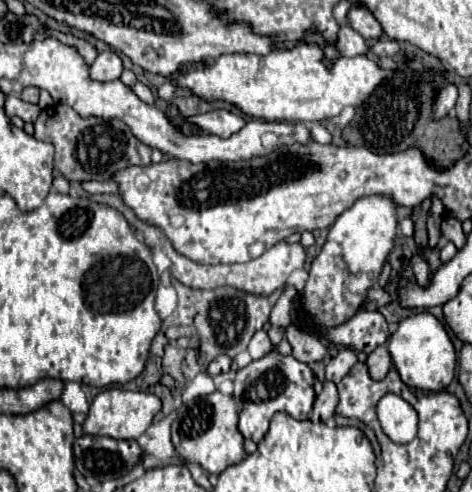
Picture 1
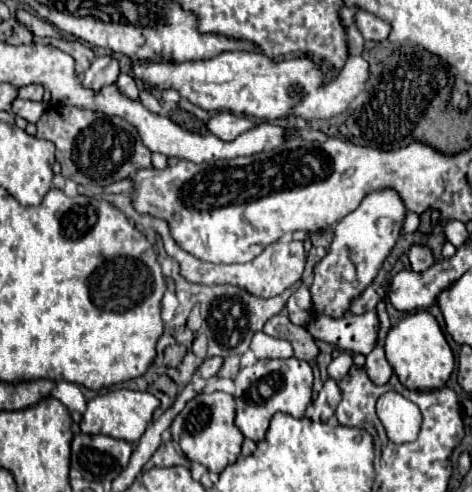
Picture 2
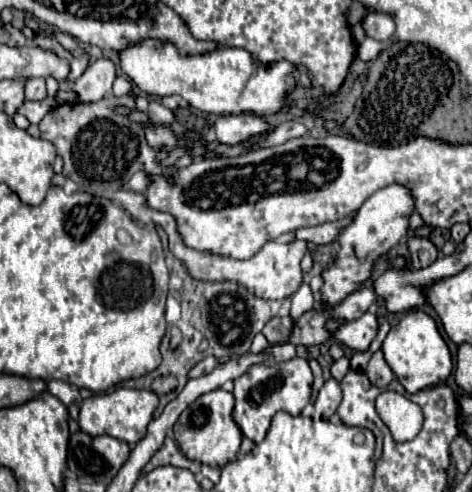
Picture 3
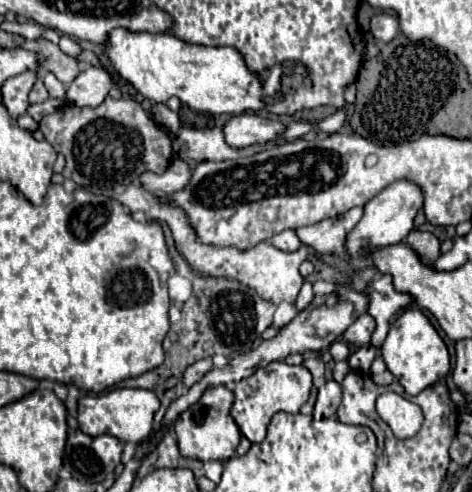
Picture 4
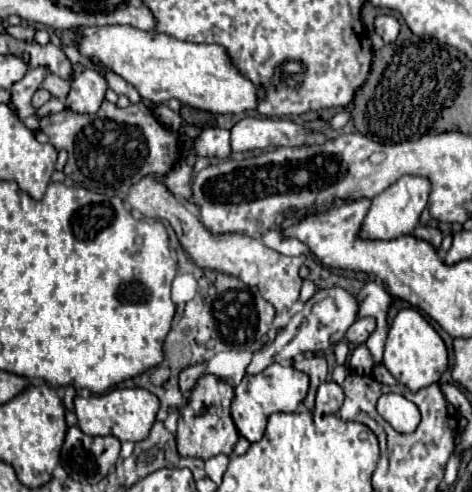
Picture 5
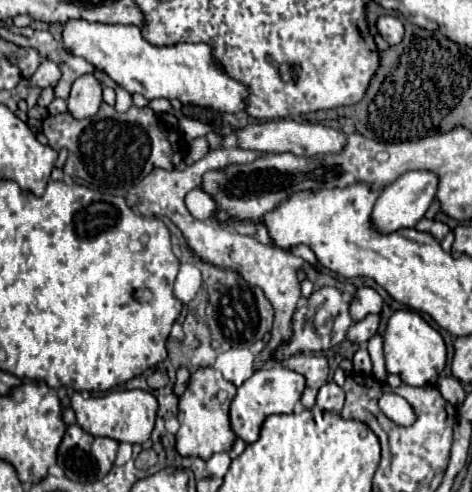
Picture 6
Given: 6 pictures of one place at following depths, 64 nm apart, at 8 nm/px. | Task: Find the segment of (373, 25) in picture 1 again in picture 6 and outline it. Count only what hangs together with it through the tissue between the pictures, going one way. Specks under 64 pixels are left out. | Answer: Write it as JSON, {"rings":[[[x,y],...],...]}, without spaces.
{"rings":[[[380,16],[376,28],[388,44],[398,44],[404,36],[404,26],[396,16]]]}

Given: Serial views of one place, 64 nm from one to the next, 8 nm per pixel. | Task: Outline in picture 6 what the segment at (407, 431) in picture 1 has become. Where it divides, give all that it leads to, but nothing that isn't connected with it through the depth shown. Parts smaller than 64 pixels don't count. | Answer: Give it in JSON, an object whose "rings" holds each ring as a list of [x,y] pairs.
{"rings":[[[390,392],[390,394],[384,394],[380,398],[380,410],[384,416],[388,416],[394,424],[400,424],[400,426],[412,426],[416,422],[416,414],[414,414],[414,408],[398,394]]]}

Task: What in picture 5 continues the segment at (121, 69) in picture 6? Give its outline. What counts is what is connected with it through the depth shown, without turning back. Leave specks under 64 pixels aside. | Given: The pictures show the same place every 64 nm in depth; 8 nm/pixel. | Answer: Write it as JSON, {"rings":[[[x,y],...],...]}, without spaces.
{"rings":[[[104,26],[104,28],[82,28],[78,34],[80,52],[86,58],[98,58],[108,68],[112,68],[118,76],[122,76],[126,82],[130,82],[144,100],[152,102],[168,102],[170,98],[180,100],[182,104],[188,104],[198,110],[206,110],[212,114],[242,114],[246,110],[256,110],[258,96],[256,86],[246,76],[240,74],[232,58],[228,56],[228,50],[220,44],[192,44],[176,40],[168,34],[158,32],[144,32],[132,26]]]}

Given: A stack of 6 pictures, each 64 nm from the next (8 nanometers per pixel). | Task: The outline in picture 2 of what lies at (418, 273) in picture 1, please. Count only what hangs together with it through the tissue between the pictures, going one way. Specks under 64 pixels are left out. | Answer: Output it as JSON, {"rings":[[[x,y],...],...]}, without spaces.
{"rings":[[[412,246],[410,252],[408,252],[408,258],[410,258],[414,272],[424,272],[434,264],[432,252],[426,246]]]}

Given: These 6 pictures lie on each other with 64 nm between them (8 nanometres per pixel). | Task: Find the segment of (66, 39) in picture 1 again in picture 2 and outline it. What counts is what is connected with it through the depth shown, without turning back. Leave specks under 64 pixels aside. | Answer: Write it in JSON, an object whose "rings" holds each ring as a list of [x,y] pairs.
{"rings":[[[44,38],[44,42],[54,44],[54,46],[58,46],[58,48],[64,50],[64,52],[70,52],[70,54],[74,56],[74,60],[76,60],[76,70],[78,70],[78,74],[86,72],[88,66],[92,64],[92,60],[96,58],[94,52],[92,52],[92,48],[90,48],[88,44],[78,42],[78,40],[66,40],[66,38]]]}

